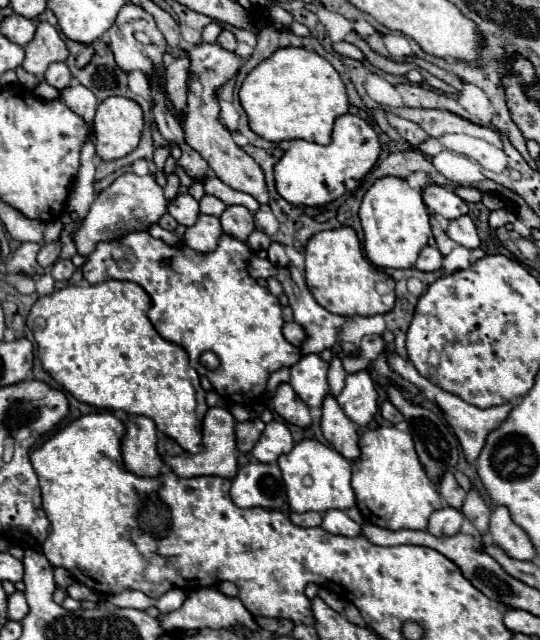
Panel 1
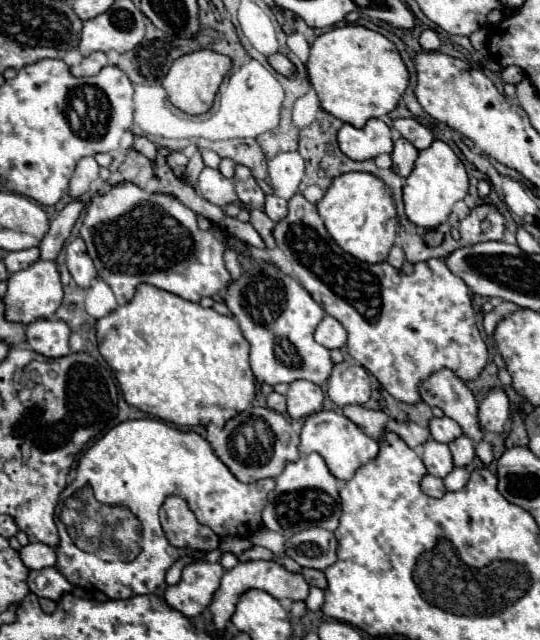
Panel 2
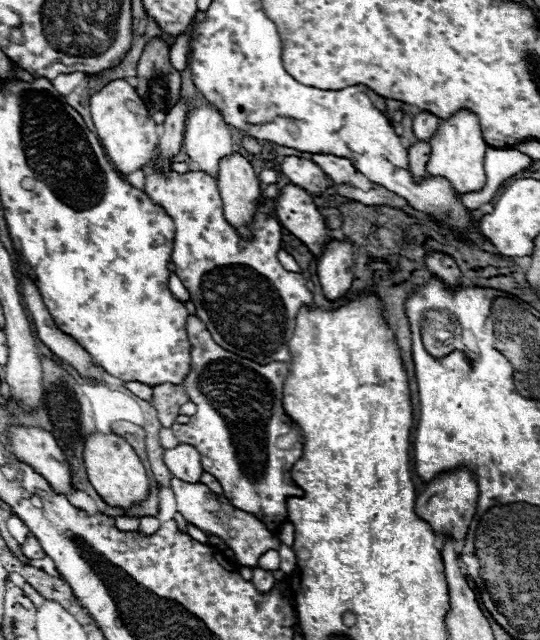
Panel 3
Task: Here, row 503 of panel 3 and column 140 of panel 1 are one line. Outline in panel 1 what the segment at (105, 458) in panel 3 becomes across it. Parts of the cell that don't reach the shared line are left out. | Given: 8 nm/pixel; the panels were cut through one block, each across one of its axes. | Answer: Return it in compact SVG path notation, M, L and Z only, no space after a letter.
M110 96L98 104L94 116L96 154L102 160L116 160L138 148L144 130L144 112L138 102L124 96Z

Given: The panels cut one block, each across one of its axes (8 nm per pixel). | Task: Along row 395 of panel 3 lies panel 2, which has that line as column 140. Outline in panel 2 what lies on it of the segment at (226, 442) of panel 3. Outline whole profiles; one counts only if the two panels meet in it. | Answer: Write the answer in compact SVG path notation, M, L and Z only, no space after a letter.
M132 182L114 184L106 194L96 194L92 198L84 216L84 226L80 228L80 236L86 242L94 266L98 268L98 278L102 278L114 290L118 304L128 304L136 286L142 282L190 302L200 302L204 296L220 294L224 286L230 284L230 274L224 266L224 244L228 242L228 234L218 226L200 230L196 214L182 202L168 194L150 194Z

